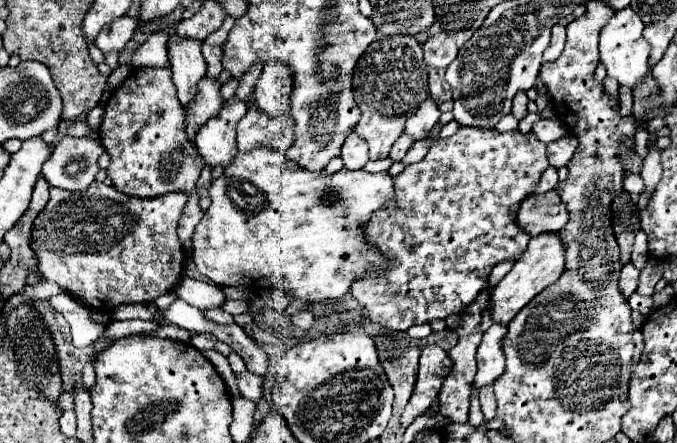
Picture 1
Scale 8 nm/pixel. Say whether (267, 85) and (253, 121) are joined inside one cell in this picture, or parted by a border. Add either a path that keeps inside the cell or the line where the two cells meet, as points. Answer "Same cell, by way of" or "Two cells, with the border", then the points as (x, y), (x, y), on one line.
Two cells, with the border (254, 94), (256, 99), (256, 106), (263, 113), (275, 116), (290, 112)

